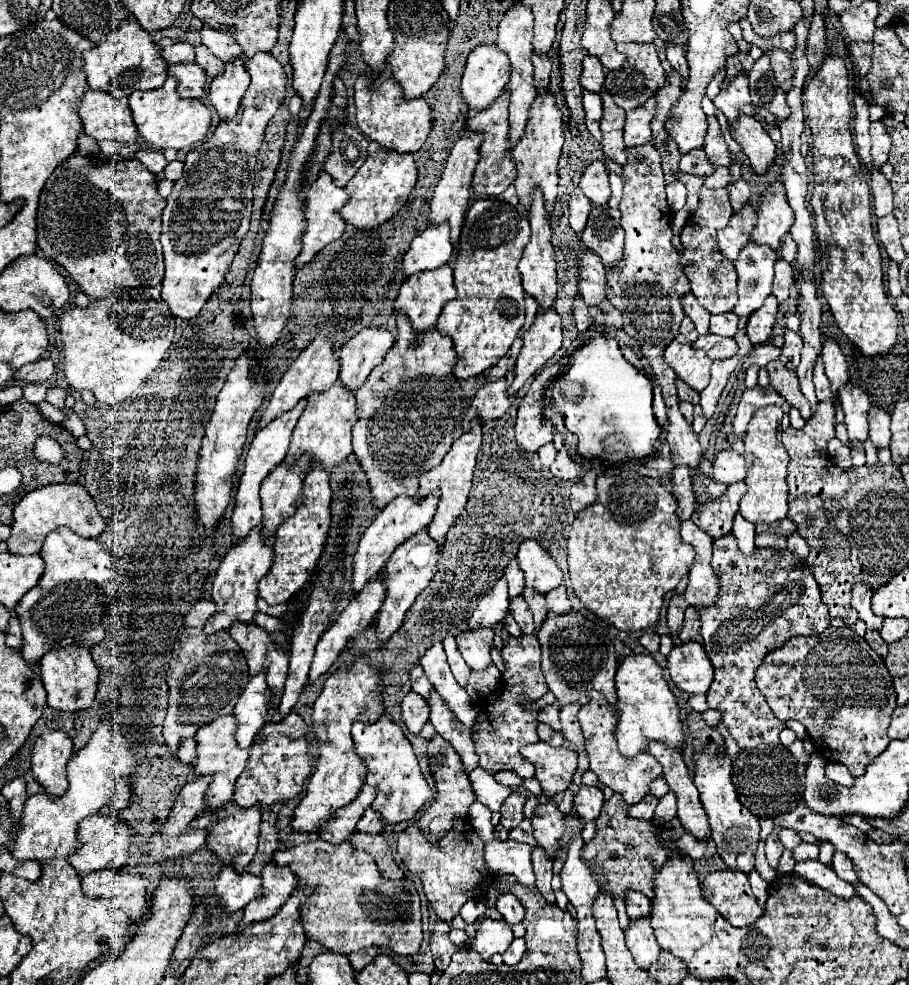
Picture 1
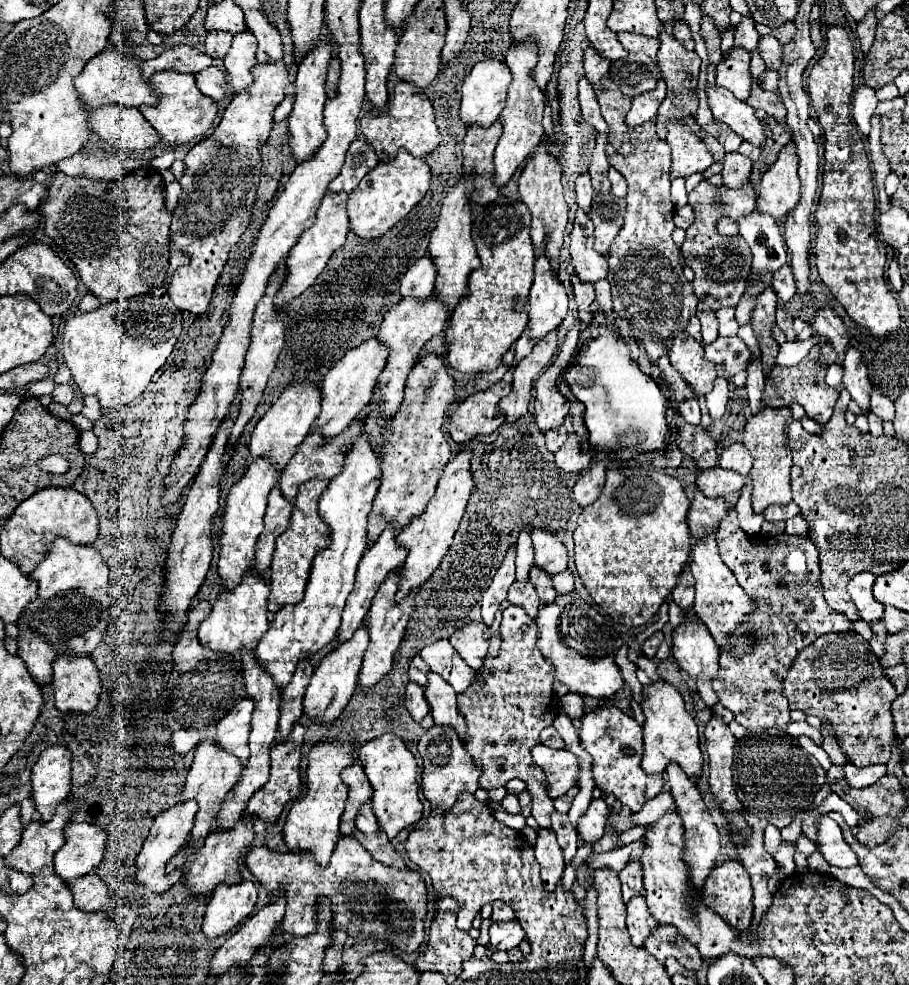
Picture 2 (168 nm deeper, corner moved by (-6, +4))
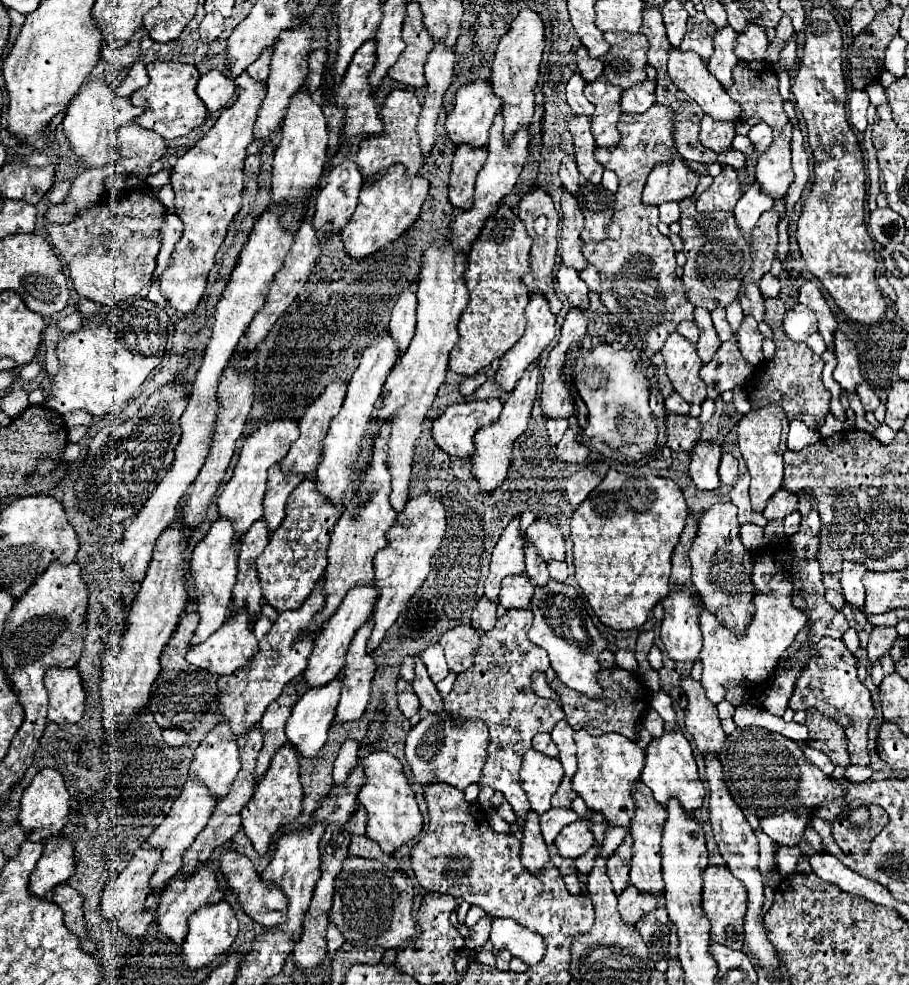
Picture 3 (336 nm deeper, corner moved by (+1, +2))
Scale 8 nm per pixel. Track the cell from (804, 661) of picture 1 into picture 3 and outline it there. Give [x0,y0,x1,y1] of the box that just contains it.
[789,636,875,766]

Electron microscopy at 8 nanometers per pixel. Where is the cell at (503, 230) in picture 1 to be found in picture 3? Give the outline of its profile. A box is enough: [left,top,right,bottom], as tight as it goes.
[449,214,531,376]

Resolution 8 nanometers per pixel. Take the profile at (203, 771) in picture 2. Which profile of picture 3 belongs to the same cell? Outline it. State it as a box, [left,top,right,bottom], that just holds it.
[147,776,219,892]

